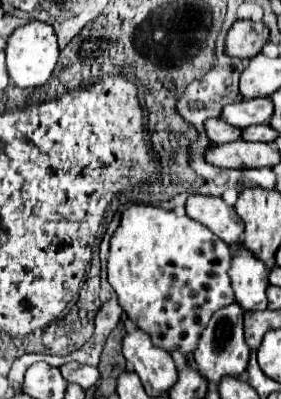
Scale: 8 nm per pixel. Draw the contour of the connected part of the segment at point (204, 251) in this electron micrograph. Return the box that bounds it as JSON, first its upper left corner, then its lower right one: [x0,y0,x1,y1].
[107,205,235,357]

